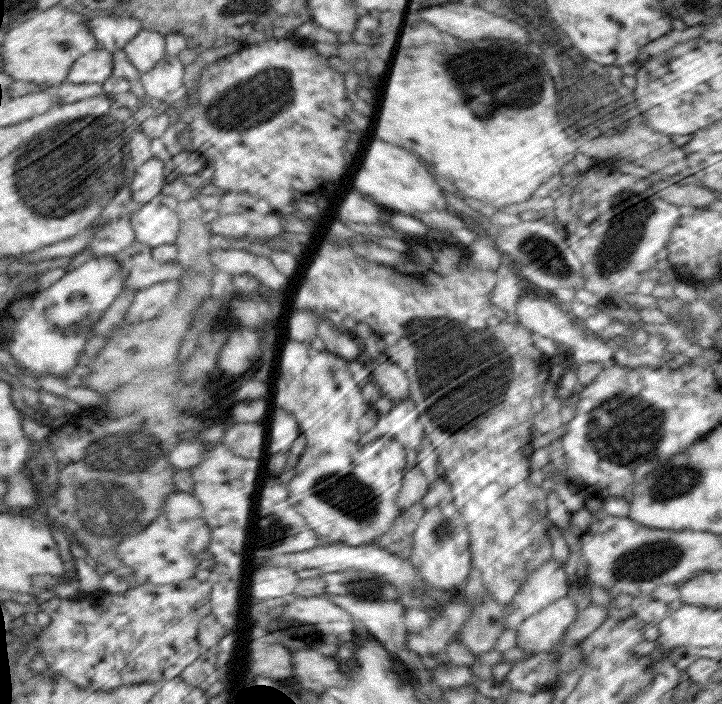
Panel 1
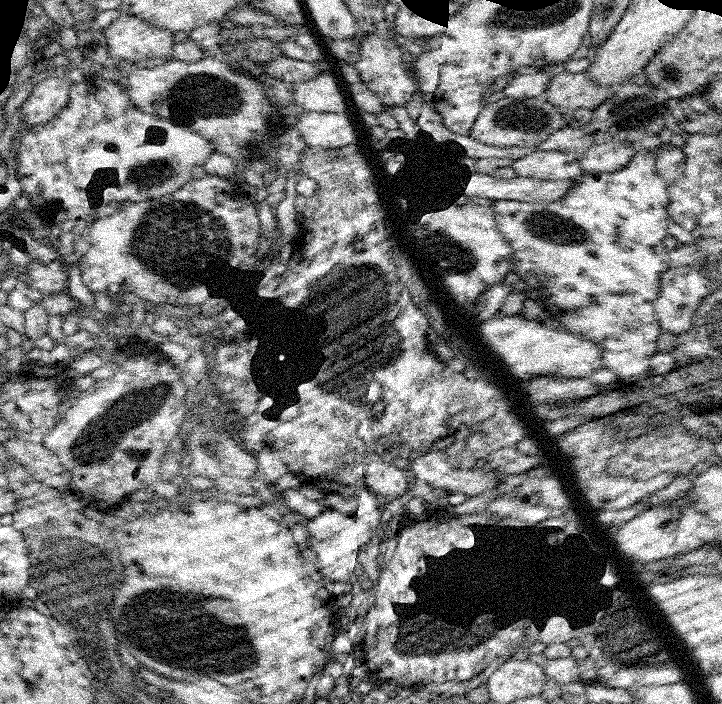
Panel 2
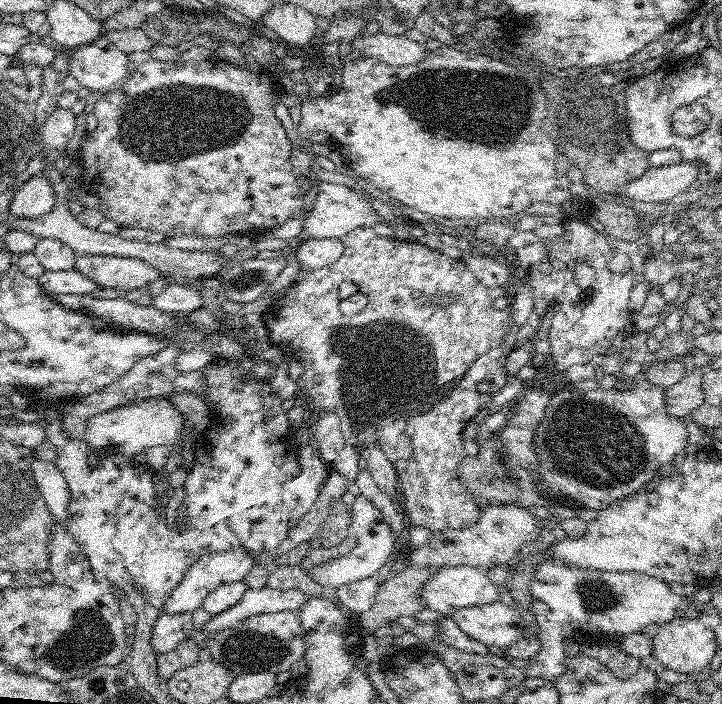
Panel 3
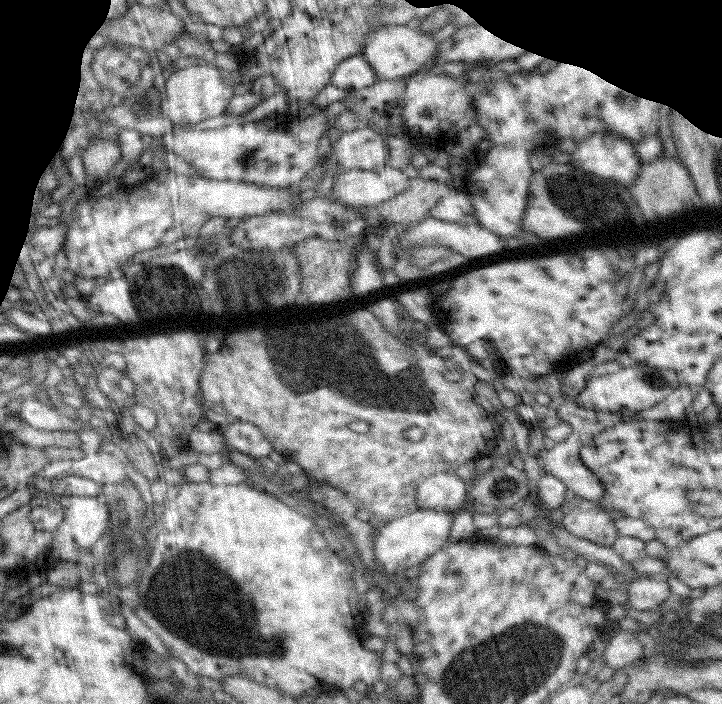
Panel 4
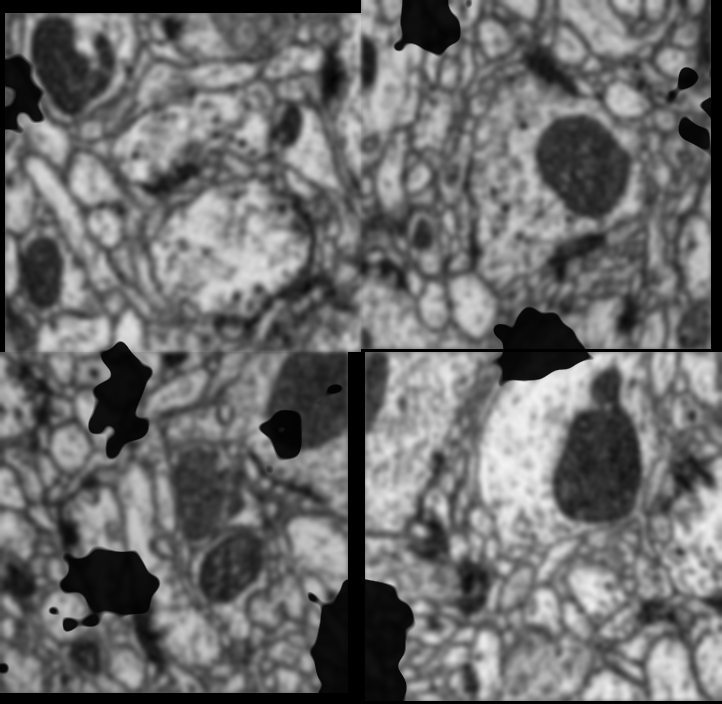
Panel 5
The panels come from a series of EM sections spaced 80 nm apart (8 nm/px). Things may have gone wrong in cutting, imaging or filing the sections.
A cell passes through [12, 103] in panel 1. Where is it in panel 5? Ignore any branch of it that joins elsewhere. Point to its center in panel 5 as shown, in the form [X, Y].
[627, 1]

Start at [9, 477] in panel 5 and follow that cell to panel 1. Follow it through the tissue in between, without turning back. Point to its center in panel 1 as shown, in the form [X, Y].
[610, 678]

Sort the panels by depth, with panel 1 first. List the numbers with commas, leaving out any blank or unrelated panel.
1, 2, 3, 4, 5

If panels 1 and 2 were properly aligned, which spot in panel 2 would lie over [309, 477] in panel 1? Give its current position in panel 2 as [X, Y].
[472, 274]

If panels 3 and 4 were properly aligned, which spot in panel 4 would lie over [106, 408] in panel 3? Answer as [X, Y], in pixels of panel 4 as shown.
[635, 410]

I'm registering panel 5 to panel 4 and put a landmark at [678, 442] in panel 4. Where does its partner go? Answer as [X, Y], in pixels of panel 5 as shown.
[351, 80]

